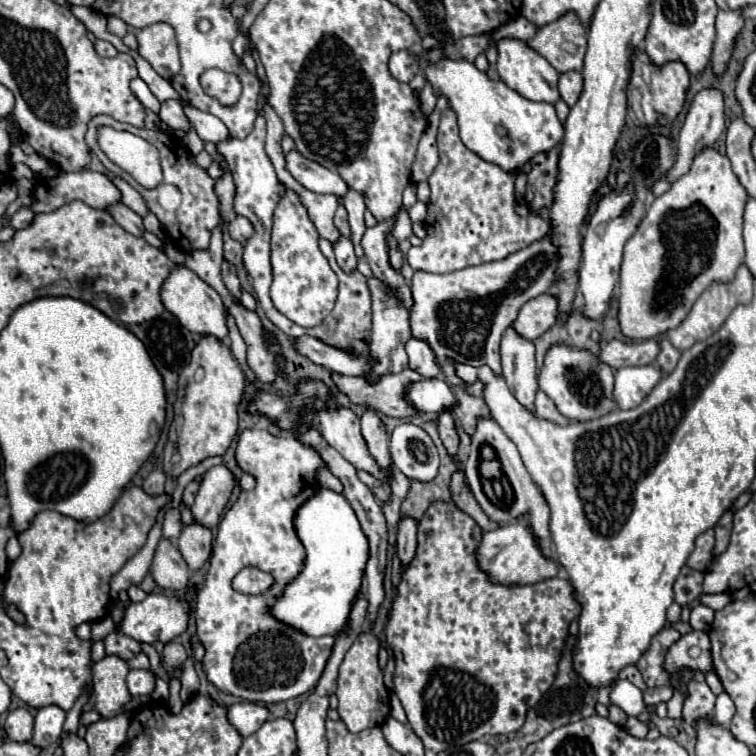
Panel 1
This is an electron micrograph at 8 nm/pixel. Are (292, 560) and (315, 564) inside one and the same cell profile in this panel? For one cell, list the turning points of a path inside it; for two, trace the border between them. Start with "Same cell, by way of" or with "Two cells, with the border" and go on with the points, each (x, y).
Two cells, with the border (294, 521), (296, 535), (304, 546), (306, 558), (303, 569), (298, 573), (298, 576), (295, 576), (293, 580), (286, 583), (282, 594), (278, 597)

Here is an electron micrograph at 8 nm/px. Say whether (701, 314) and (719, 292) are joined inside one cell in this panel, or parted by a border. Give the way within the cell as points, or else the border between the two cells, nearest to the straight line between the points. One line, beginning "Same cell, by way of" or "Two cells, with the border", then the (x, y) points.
Same cell, by way of (706, 299)

